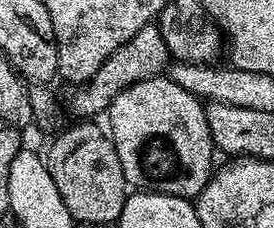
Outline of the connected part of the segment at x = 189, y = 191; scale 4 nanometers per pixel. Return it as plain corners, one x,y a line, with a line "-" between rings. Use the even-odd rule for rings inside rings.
168,75
123,89
109,103
108,116
107,132
119,154
126,185
182,198
196,198
208,186
215,171
215,145
207,126
205,104

